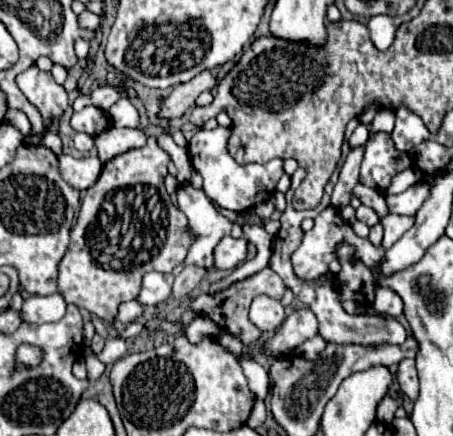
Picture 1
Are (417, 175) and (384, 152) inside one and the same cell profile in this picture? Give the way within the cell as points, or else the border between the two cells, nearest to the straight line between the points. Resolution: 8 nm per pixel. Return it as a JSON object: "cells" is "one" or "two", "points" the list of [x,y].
{"cells":"two","points":[[382,191],[385,191],[390,186],[395,174],[412,166]]}

